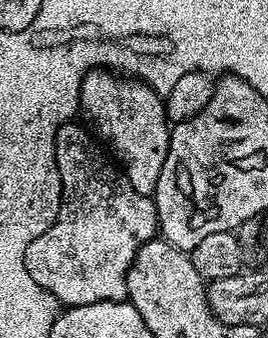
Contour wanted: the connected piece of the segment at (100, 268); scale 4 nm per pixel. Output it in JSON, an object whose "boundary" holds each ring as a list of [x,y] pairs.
{"boundary":[[[69,123],[56,132],[56,166],[60,188],[64,190],[60,194],[60,210],[51,227],[30,243],[24,260],[30,279],[34,279],[38,287],[54,294],[64,307],[125,300],[130,267],[141,247],[157,236],[159,226],[155,200],[138,195],[117,162],[104,149],[96,153],[101,142],[83,124],[76,124]]]}

